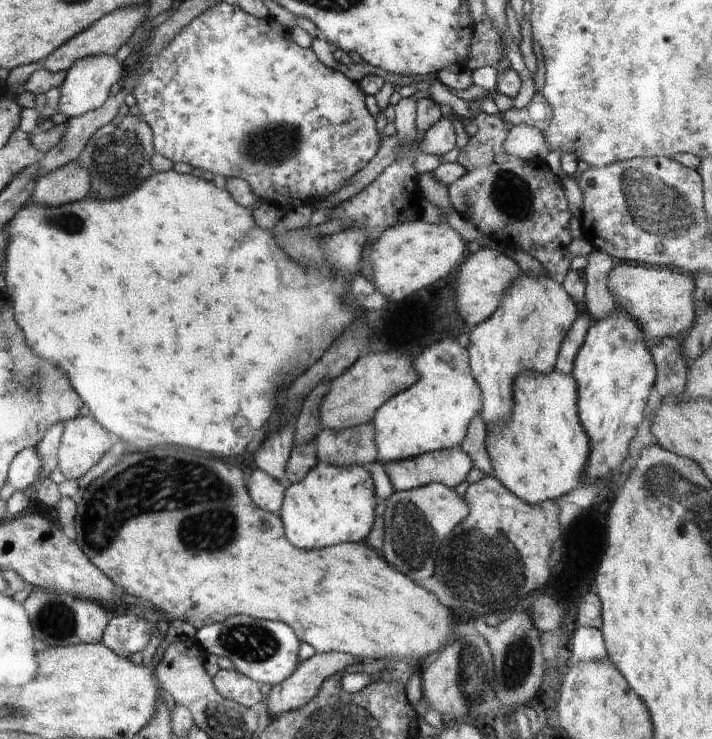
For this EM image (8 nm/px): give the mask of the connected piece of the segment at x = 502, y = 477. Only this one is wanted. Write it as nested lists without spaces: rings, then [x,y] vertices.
[[[555,368],[548,374],[524,371],[513,380],[514,404],[511,415],[503,425],[496,425],[487,431],[486,448],[493,468],[493,477],[498,479],[512,494],[530,504],[543,500],[560,498],[570,492],[578,482],[584,481],[584,470],[590,454],[591,440],[578,420],[576,379]]]

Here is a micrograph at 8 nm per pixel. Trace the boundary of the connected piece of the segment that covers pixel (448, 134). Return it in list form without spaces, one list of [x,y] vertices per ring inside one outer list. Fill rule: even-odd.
[[[446,116],[440,117],[440,120],[423,134],[419,144],[420,152],[440,157],[452,150],[456,140],[452,121]]]

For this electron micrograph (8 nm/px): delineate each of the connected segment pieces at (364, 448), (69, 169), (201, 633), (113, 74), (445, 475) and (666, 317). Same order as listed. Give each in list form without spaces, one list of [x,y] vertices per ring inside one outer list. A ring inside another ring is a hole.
[[[372,423],[335,431],[321,428],[316,434],[318,462],[336,466],[370,464],[378,460]]]
[[[78,161],[63,164],[36,181],[31,202],[45,207],[74,203],[91,192],[91,173]]]
[[[232,616],[226,620],[218,619],[209,626],[197,630],[195,637],[210,655],[224,656],[232,661],[235,670],[257,683],[270,686],[284,682],[299,665],[298,638],[284,622],[254,620],[248,616]]]
[[[104,53],[84,57],[77,60],[75,64],[67,70],[66,77],[59,86],[59,112],[63,112],[70,117],[77,117],[84,112],[94,110],[103,106],[110,98],[110,86],[118,82],[122,76],[126,76],[128,66],[122,66],[114,55],[105,55]]]
[[[460,446],[451,449],[440,449],[439,451],[427,452],[411,459],[402,459],[384,463],[386,474],[395,490],[407,491],[430,483],[442,483],[448,488],[455,489],[462,481],[466,480],[468,472],[472,470],[472,459]]]
[[[616,262],[608,273],[607,285],[616,304],[639,324],[647,338],[663,339],[686,334],[696,318],[694,276],[671,268]]]

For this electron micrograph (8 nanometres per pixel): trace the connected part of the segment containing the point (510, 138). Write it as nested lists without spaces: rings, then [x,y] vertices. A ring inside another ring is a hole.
[[[530,125],[511,126],[505,140],[505,153],[516,155],[524,161],[548,156],[552,150],[543,132]]]

